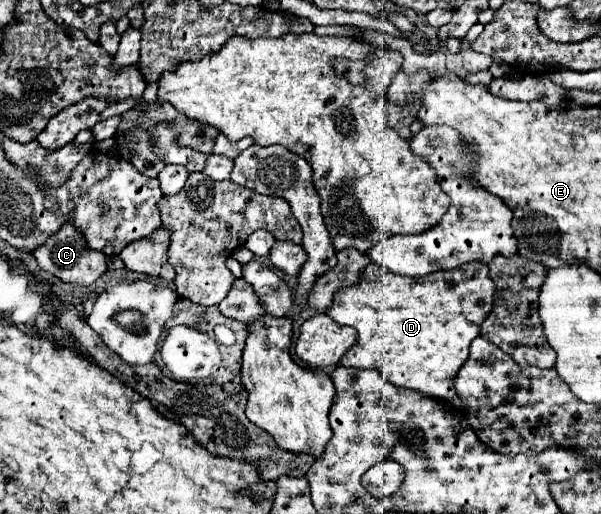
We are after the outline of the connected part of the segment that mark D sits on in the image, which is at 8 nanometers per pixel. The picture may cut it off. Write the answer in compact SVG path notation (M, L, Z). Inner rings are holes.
M370 261L364 267L358 283L336 291L332 305L326 309L326 315L330 315L336 323L350 325L358 331L356 345L352 345L352 351L342 357L340 365L354 369L376 369L384 379L398 387L416 389L426 395L446 399L458 407L460 401L452 379L468 359L470 343L480 335L480 325L492 309L494 289L496 285L492 285L488 267L484 263L468 263L454 271L432 273L426 277L402 277L380 263Z

